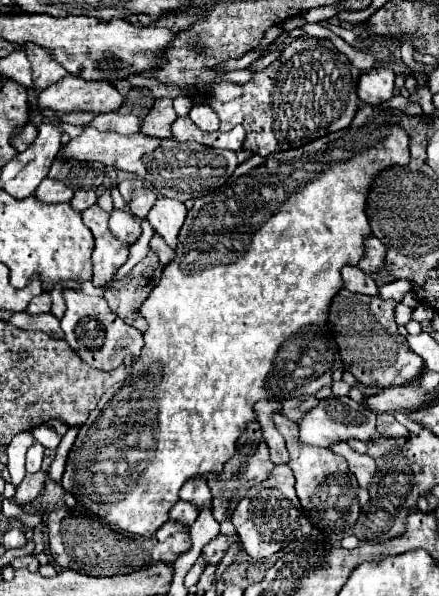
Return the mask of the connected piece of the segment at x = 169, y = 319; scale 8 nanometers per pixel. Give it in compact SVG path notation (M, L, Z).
M363 103L361 113L357 115L357 121L349 125L349 129L341 133L331 133L329 137L319 137L317 141L311 141L309 145L289 149L289 151L277 151L267 157L253 155L245 163L241 163L229 181L221 185L221 189L215 189L213 193L195 199L193 209L189 209L185 223L179 233L177 243L177 261L171 261L161 275L159 285L149 293L149 299L141 305L141 315L147 321L147 331L143 333L145 345L141 349L139 361L133 365L133 373L113 385L97 403L97 407L91 411L89 419L81 425L79 435L69 451L69 459L65 465L65 473L61 479L61 485L65 491L69 491L81 507L101 517L105 523L115 525L123 531L141 535L141 537L153 537L155 531L169 519L169 509L179 501L179 489L185 481L195 479L199 475L207 473L221 473L227 459L235 453L235 441L245 431L247 423L255 421L253 405L267 395L275 395L275 401L283 401L293 395L313 395L323 385L331 383L331 375L335 369L341 367L341 357L337 343L333 341L333 333L327 327L327 339L325 339L325 323L327 323L327 309L333 295L343 287L341 281L341 267L343 265L357 265L363 257L363 237L371 235L369 221L365 215L365 197L371 185L371 179L389 165L407 165L409 163L409 137L407 133L395 123L387 121L391 119L387 111L375 111L371 105Z

